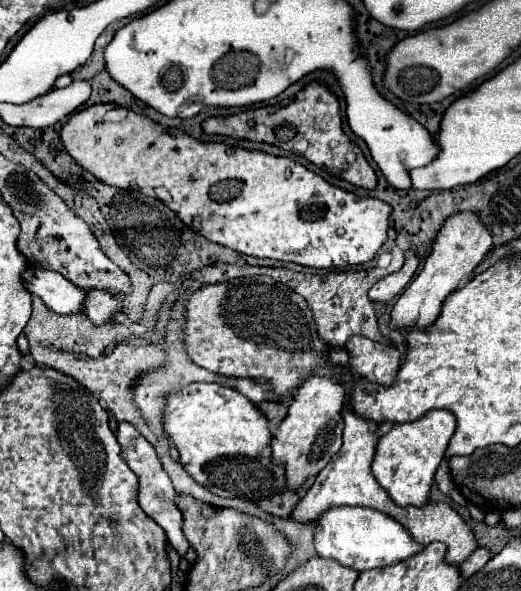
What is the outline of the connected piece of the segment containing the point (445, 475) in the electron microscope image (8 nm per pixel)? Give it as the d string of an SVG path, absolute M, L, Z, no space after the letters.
M442 461L440 467L438 467L438 471L436 471L436 485L438 485L438 489L440 489L444 495L448 495L452 501L456 501L458 505L466 505L464 495L458 493L456 485L454 485L452 479L450 479L450 469L448 469L448 463L446 463L446 461Z

